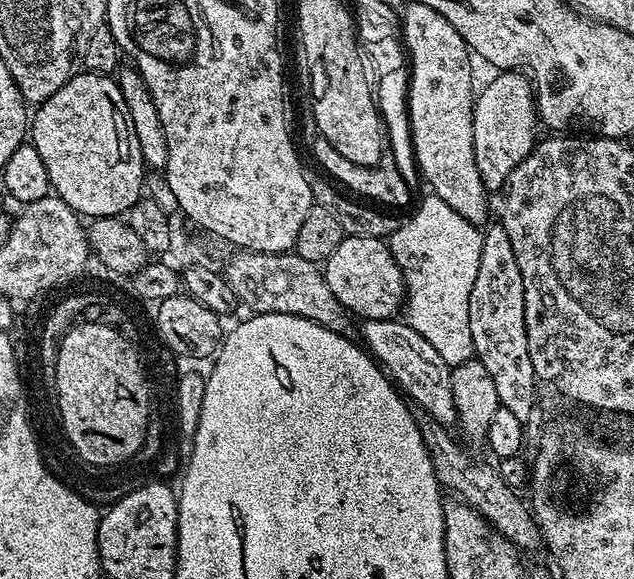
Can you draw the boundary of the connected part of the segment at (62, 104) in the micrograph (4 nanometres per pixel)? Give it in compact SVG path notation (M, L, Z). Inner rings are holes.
M75 73L45 102L35 107L30 118L30 145L38 148L42 164L46 164L48 185L77 214L85 219L114 218L123 215L142 196L146 186L143 162L126 101L115 77L107 74Z

